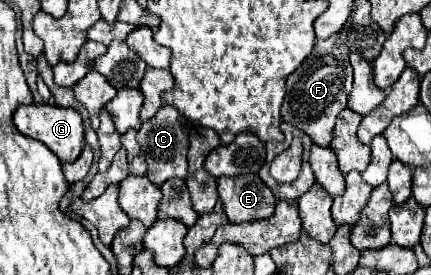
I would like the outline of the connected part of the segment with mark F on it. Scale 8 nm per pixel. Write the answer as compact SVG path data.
M338 34L328 40L318 40L312 54L286 80L282 118L306 132L314 144L324 148L330 146L336 116L346 108L346 100L352 90L352 66L348 62L348 54L350 50Z

